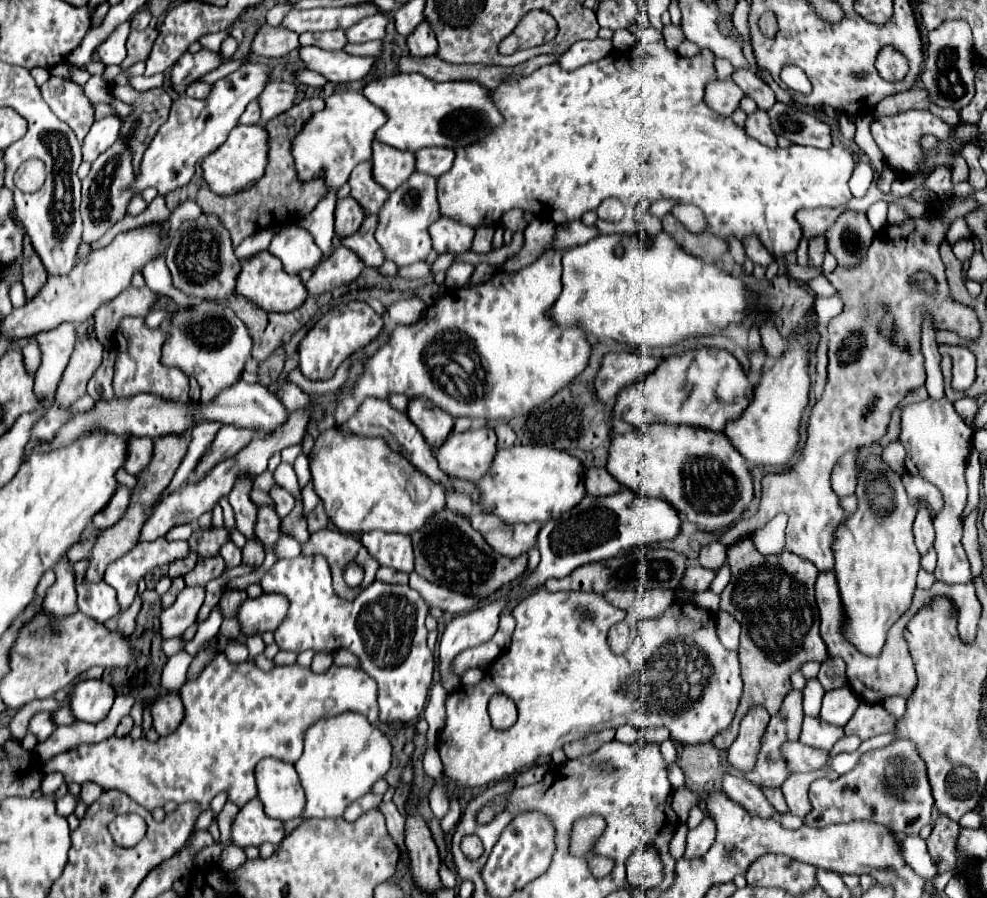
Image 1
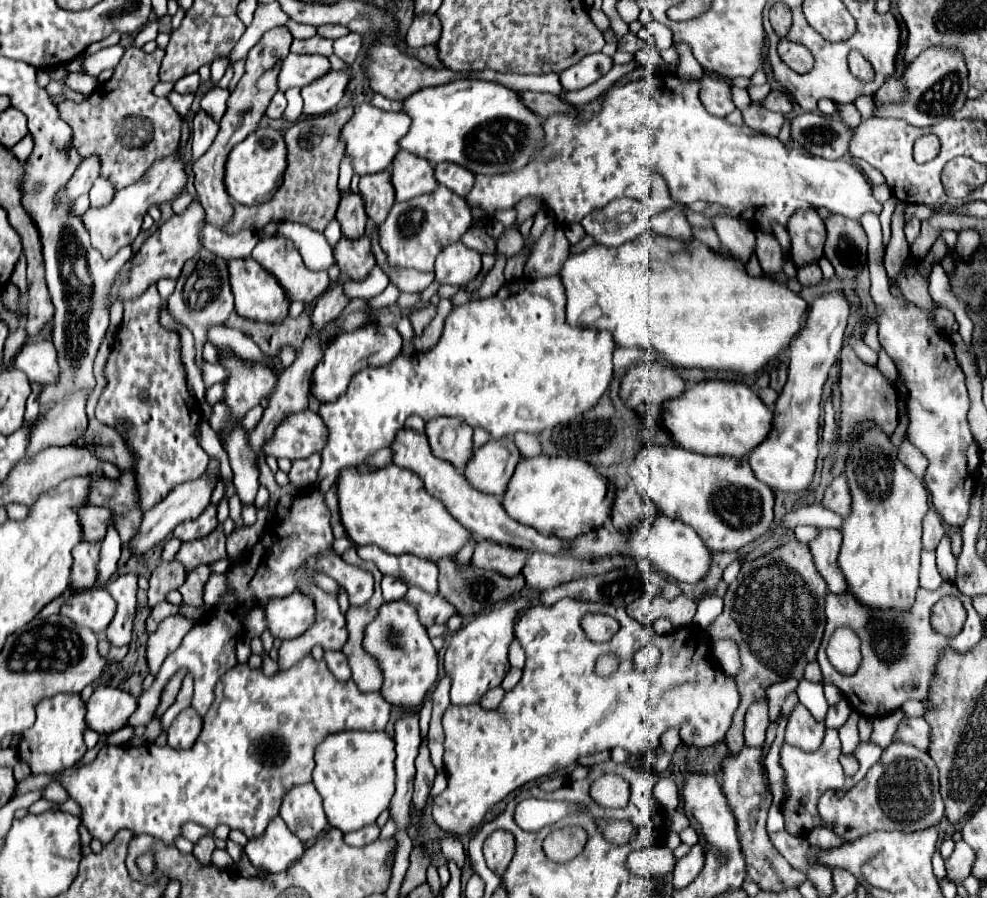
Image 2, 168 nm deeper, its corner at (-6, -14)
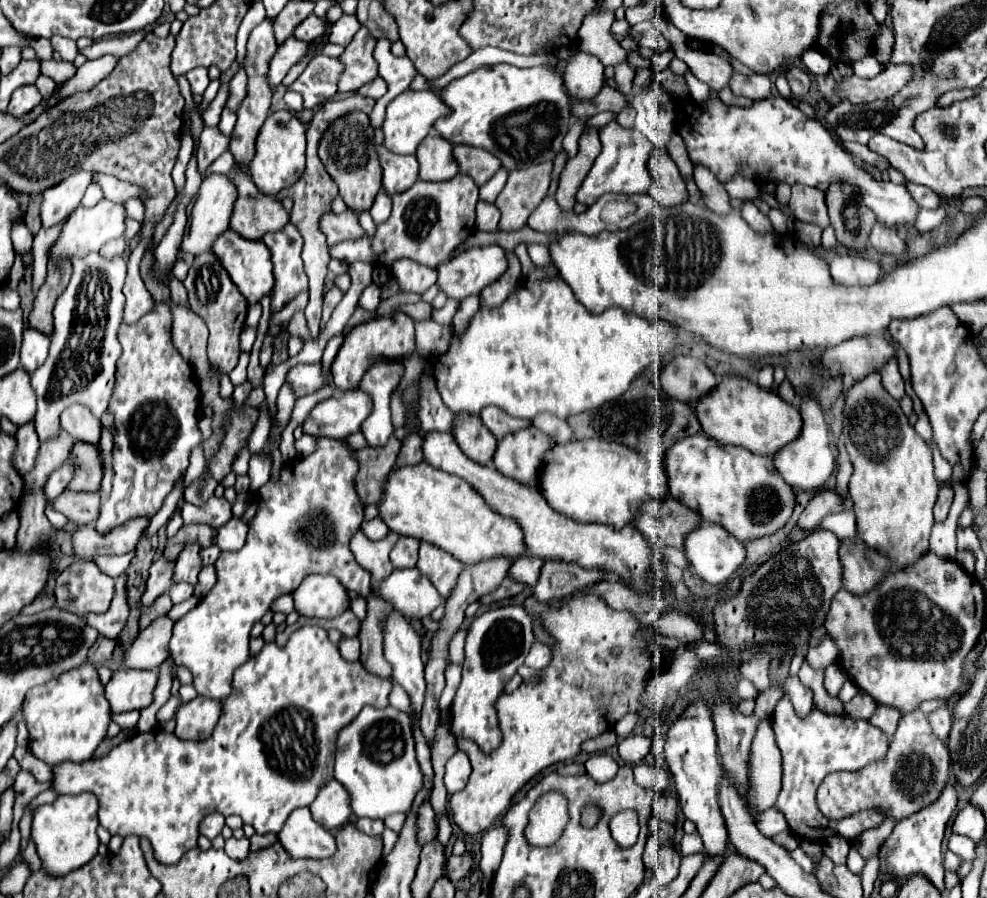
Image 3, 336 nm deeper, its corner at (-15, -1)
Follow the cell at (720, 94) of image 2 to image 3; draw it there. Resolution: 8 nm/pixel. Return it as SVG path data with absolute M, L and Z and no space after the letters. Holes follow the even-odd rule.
M676 28L664 32L666 38L672 40L674 46L674 56L690 68L690 72L700 80L706 82L712 90L720 90L728 86L728 80L732 76L732 66L718 54L708 52L708 50L694 50L686 44L686 36L680 34Z

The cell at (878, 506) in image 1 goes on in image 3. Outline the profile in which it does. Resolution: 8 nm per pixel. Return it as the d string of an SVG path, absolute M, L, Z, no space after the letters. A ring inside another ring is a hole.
M870 374L862 382L846 390L846 400L842 408L842 440L854 466L848 488L854 500L858 536L864 540L868 548L886 554L896 570L914 564L928 550L928 538L934 526L932 508L936 504L940 484L934 478L932 452L928 444L910 426L906 414L900 410L898 400L894 400L886 392L886 388L880 382L880 374Z

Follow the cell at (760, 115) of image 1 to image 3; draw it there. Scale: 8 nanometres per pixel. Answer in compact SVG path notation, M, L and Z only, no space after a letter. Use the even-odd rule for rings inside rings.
M734 72L730 78L730 90L738 96L748 96L754 100L768 98L772 92L772 82L766 74L750 74L744 76L740 72Z

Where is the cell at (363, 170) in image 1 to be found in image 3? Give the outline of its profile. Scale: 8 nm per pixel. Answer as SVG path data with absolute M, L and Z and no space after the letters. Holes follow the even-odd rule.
M378 146L378 154L380 154L382 170L384 170L382 188L386 190L386 194L390 196L400 194L418 180L418 162L414 154L410 156L392 154L386 146Z

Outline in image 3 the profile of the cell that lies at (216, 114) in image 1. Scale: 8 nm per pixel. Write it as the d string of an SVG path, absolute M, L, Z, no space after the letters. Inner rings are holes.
M102 200L92 208L84 208L78 206L72 216L68 218L68 222L62 226L60 236L56 238L56 242L50 246L48 250L48 260L52 260L56 266L62 260L72 260L72 258L84 258L90 252L98 252L108 240L120 238L124 234L124 220L126 220L126 212L122 204L114 204L110 200Z

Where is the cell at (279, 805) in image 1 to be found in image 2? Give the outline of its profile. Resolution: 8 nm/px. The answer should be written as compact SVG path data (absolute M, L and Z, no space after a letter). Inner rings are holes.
M303 783L291 787L283 797L281 819L287 823L289 831L301 841L311 841L327 829L327 819L321 807L321 795L313 783Z

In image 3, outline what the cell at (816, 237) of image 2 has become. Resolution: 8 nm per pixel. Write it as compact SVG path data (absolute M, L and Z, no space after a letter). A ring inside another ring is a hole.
M792 186L792 196L790 196L788 206L800 222L816 224L820 228L830 226L828 212L826 212L826 202L824 202L824 192L820 188Z

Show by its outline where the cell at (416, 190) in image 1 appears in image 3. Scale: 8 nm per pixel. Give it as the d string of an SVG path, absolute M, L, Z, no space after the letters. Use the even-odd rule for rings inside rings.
M458 174L458 176L454 176L452 180L446 180L446 182L418 180L410 190L392 196L392 204L394 204L392 214L386 222L376 224L376 232L374 232L372 238L368 234L364 234L358 240L348 240L348 242L342 242L338 246L332 246L329 249L330 256L347 264L352 264L354 260L362 260L362 262L368 262L368 264L378 262L378 266L384 266L384 268L392 268L392 264L400 258L410 258L410 260L416 260L416 262L420 262L428 268L436 268L450 258L452 250L460 242L464 242L468 238L468 234L474 232L476 202L478 202L478 186L466 174Z

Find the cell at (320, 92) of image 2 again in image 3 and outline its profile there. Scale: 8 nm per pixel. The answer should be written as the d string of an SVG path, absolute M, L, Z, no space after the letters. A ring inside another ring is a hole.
M360 26L354 40L346 46L340 60L344 62L344 72L340 76L340 92L354 92L356 88L372 82L378 76L378 64L372 56L376 40L368 34L366 26Z

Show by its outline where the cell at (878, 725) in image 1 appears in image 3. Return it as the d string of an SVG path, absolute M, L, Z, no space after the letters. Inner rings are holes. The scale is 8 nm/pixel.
M940 708L936 712L930 714L930 726L936 732L936 736L946 742L948 734L950 734L950 726L952 726L952 712L948 708Z

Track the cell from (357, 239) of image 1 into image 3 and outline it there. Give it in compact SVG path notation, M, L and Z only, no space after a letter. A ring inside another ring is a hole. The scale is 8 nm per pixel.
M346 210L342 214L324 214L324 218L320 218L320 230L326 234L328 246L340 244L350 238L360 238L364 234L364 230L358 224L358 216L352 210Z

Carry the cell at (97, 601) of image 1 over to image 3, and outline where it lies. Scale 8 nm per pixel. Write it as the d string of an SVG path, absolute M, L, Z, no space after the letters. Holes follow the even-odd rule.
M74 560L56 578L56 606L72 614L106 612L114 596L114 578L100 572L92 560Z

